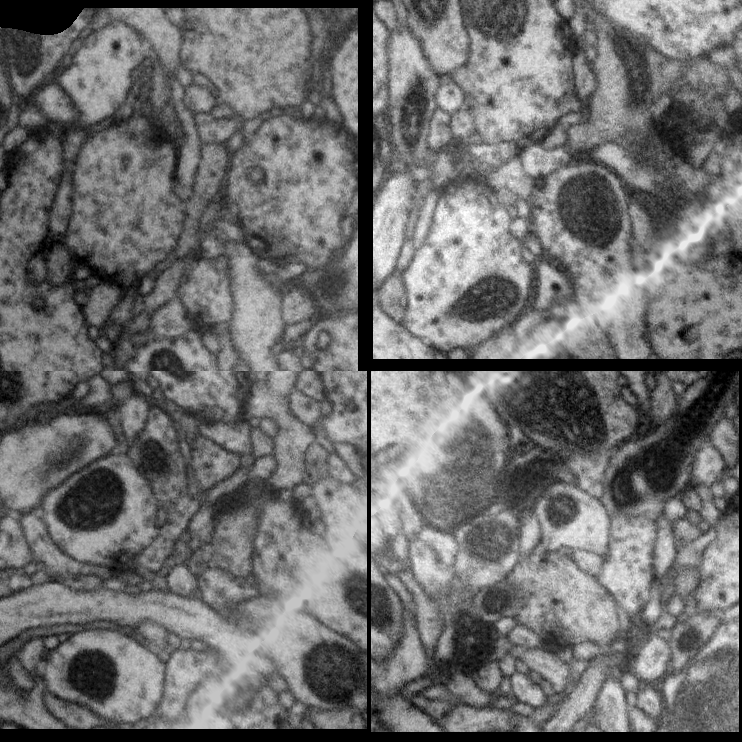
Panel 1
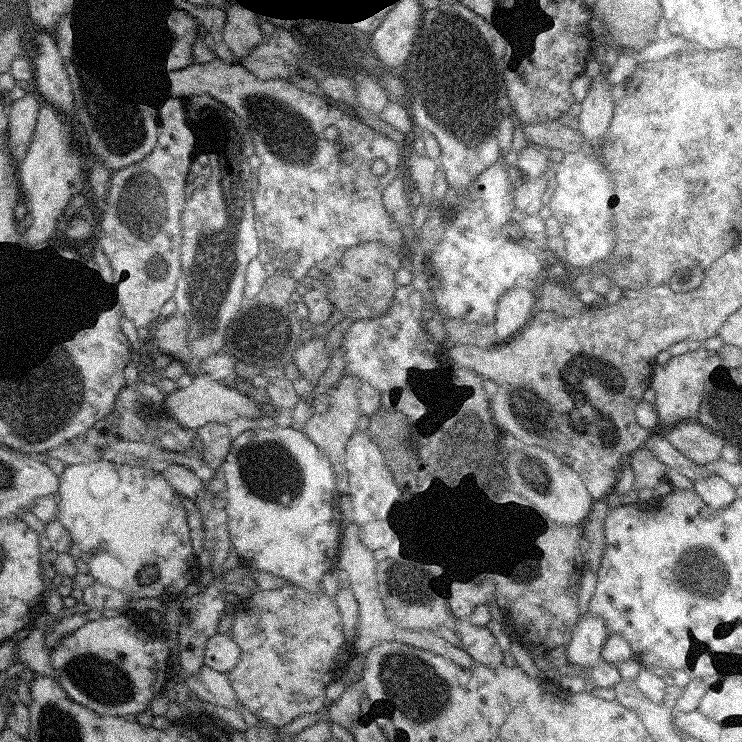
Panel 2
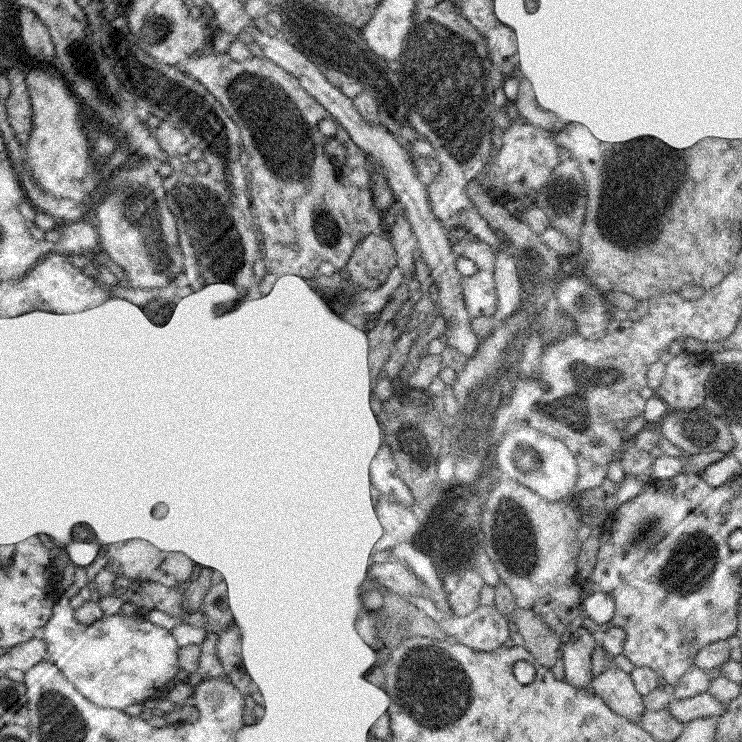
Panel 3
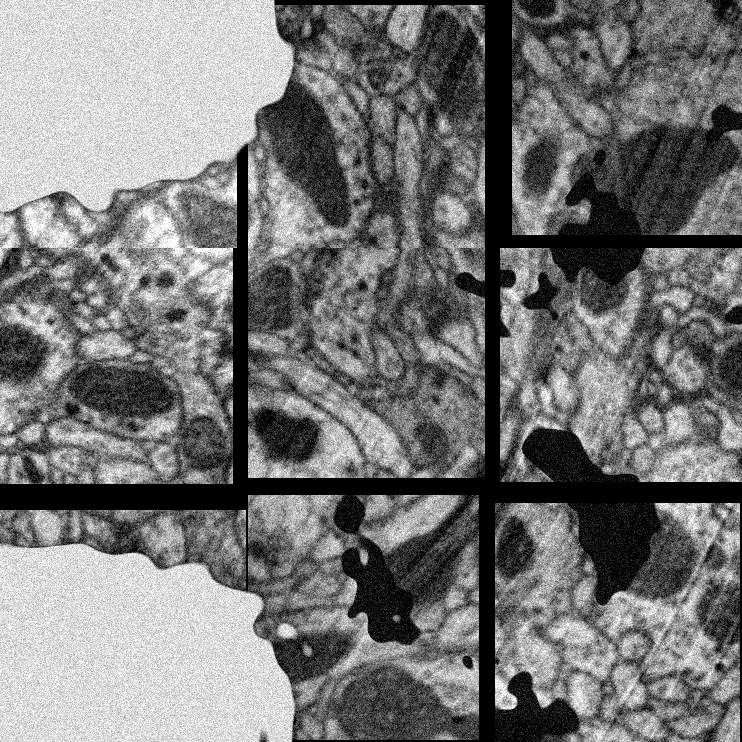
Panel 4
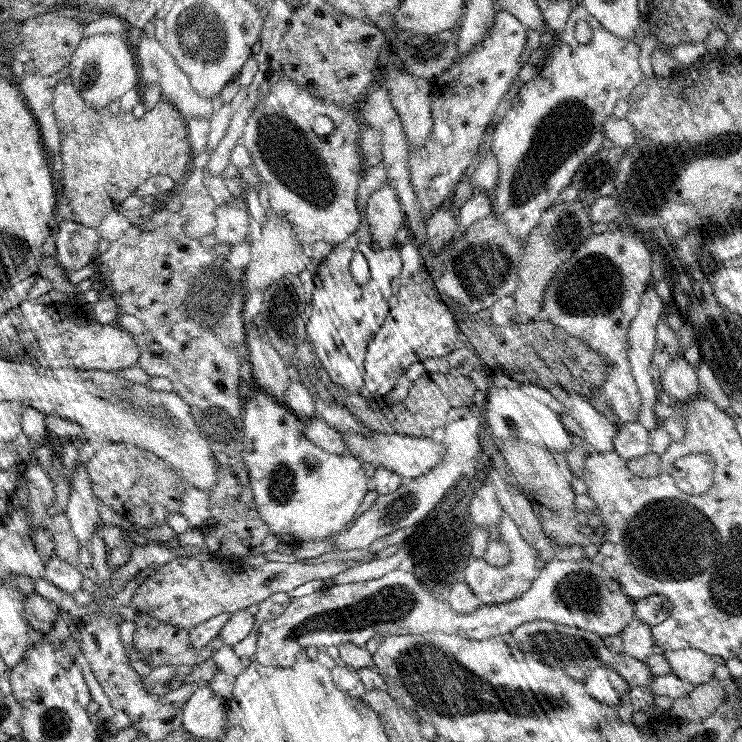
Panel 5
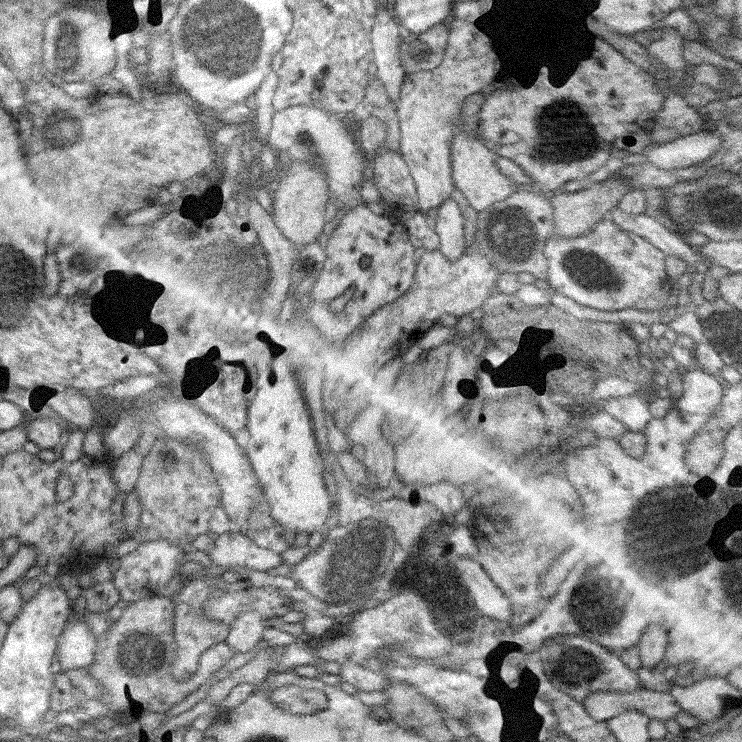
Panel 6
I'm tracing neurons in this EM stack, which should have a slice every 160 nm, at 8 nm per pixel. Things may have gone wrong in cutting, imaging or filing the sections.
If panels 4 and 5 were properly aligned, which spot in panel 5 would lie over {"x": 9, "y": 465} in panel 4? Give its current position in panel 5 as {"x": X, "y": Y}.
{"x": 23, "y": 472}

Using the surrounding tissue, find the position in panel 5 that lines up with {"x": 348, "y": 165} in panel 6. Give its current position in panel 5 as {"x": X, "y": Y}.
{"x": 336, "y": 175}

